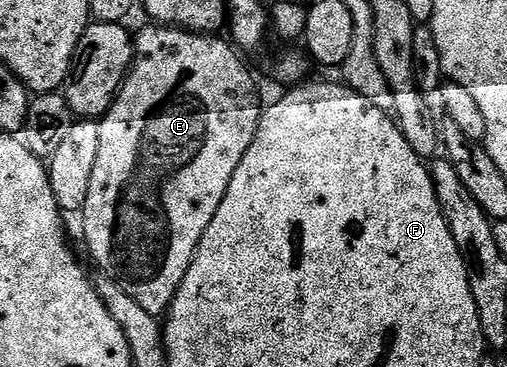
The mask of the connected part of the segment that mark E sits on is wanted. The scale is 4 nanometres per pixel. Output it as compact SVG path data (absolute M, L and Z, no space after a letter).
M150 25L140 35L134 36L135 61L131 64L130 71L116 95L113 105L108 109L106 115L98 120L101 129L101 146L97 153L97 165L93 165L93 181L89 181L89 201L85 201L81 218L83 218L83 235L87 238L87 247L95 258L98 270L115 279L145 313L156 317L167 314L167 308L171 306L173 297L185 277L189 273L189 265L195 256L197 245L209 229L213 221L213 213L221 205L225 197L225 189L229 189L229 181L233 181L233 173L237 173L237 165L241 165L241 157L253 145L253 137L259 128L259 91L255 88L255 79L247 72L245 64L239 60L240 52L226 38L215 39L214 34L200 33L198 31L185 31L181 27L170 25Z

